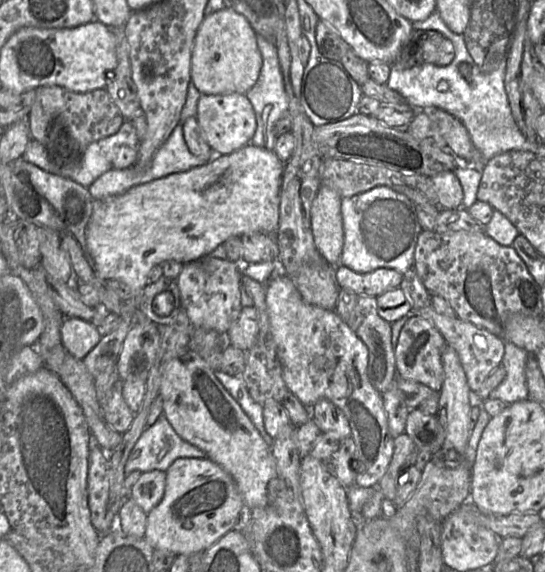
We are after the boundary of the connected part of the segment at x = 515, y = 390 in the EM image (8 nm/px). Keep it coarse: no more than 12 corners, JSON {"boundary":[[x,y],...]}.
{"boundary":[[505,342],[506,376],[489,398],[507,404],[529,399],[526,350]]}

